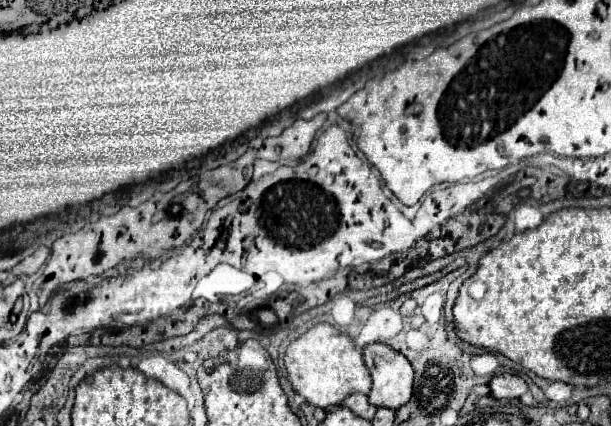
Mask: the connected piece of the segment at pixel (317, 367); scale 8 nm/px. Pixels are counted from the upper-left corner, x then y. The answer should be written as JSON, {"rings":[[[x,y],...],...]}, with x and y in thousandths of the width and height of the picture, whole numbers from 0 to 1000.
{"rings":[[[517,761],[501,784],[478,798],[465,831],[465,859],[481,920],[498,930],[504,948],[530,962],[560,948],[560,939],[573,925],[606,920],[609,892],[599,873],[602,864],[596,859],[592,826],[579,812],[566,779],[547,770],[543,761]]]}

